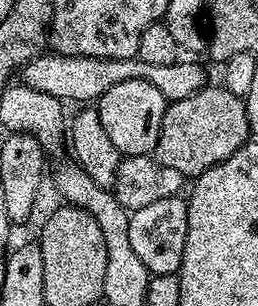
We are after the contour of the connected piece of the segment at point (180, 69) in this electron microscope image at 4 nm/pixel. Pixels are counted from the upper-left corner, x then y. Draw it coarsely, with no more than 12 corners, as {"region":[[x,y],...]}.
{"region":[[39,53],[21,82],[67,104],[93,104],[143,79],[167,104],[208,83],[198,63]]}

